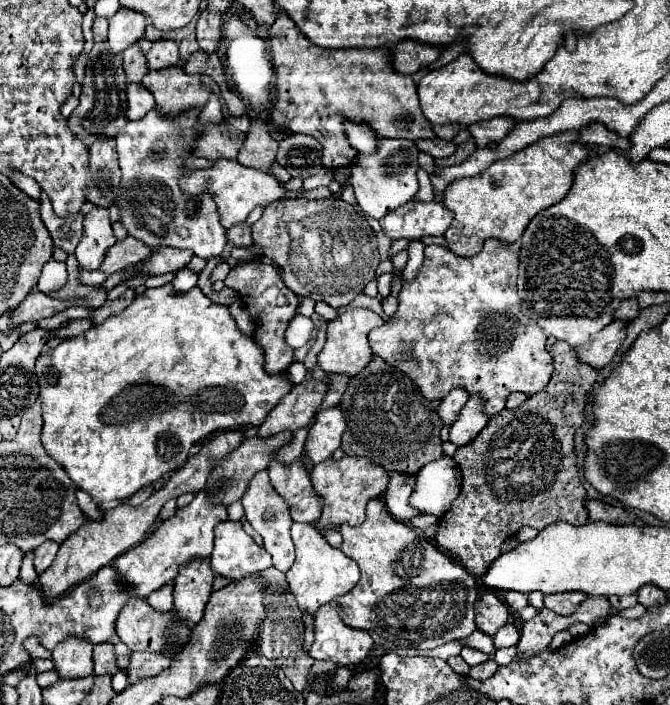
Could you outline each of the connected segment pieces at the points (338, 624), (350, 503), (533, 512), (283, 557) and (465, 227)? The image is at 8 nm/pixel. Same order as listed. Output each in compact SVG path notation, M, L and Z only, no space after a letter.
M337 599L323 605L315 613L315 641L309 649L313 659L329 659L339 665L355 665L363 661L373 647L373 639L365 629L351 629L339 617Z
M349 457L343 459L327 459L321 461L311 469L311 481L315 485L315 491L325 499L323 515L319 517L317 525L319 529L339 527L343 523L359 525L365 519L365 505L371 497L379 497L387 491L389 473L381 465L371 465L367 459L361 457Z
M557 341L551 347L551 357L555 371L547 387L529 395L519 407L499 411L489 419L479 437L463 447L457 447L453 455L453 461L457 463L463 477L461 493L453 501L451 509L439 519L439 533L435 535L435 543L453 555L475 577L481 577L487 567L501 555L501 543L525 525L543 529L555 521L567 521L571 525L583 525L589 521L585 509L587 493L577 469L575 433L585 423L585 407L591 403L591 391L597 383L599 371L583 361L577 361L575 349L565 341Z
M267 471L257 473L251 479L241 503L243 503L243 509L245 509L245 519L263 537L265 549L273 555L273 565L279 571L287 571L295 561L295 547L293 547L293 541L291 541L291 535L289 535L293 521L291 521L291 515L289 515L289 505L285 505L285 499L279 493L275 493L275 487L271 485Z
M565 131L541 137L511 157L495 161L475 177L453 181L443 191L443 205L455 215L447 229L447 247L455 255L473 257L481 253L487 239L515 243L539 211L559 203L567 195L577 165L587 157L589 151L577 143L577 133Z

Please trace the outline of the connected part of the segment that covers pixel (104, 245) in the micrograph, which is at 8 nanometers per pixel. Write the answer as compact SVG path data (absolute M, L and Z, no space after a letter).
M93 209L83 221L83 237L75 249L75 257L83 269L95 271L103 263L107 249L115 243L107 209Z

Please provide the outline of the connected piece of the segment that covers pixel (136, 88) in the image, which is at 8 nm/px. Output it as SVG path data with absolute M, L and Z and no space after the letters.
M141 83L127 85L127 103L129 103L127 107L129 119L141 119L155 107L155 99L151 97L151 91Z

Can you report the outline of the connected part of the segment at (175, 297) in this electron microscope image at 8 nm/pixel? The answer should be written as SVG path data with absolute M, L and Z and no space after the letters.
M171 283L157 287L157 289L145 289L141 295L135 297L135 301L125 309L125 313L111 315L101 325L95 325L93 329L85 331L83 335L71 337L61 341L49 355L41 355L35 363L35 375L39 379L39 399L41 399L41 417L43 417L43 431L41 441L45 451L67 471L71 481L85 491L97 505L107 501L127 501L131 495L137 493L143 485L155 483L165 473L175 471L185 465L189 457L189 449L207 439L211 433L227 431L227 429L241 429L247 425L261 425L267 417L267 413L279 403L281 397L285 397L291 391L291 383L285 377L279 375L267 375L263 369L263 349L253 343L253 337L243 335L235 319L231 317L229 309L225 305L213 303L199 287L193 287L191 291L177 293Z

